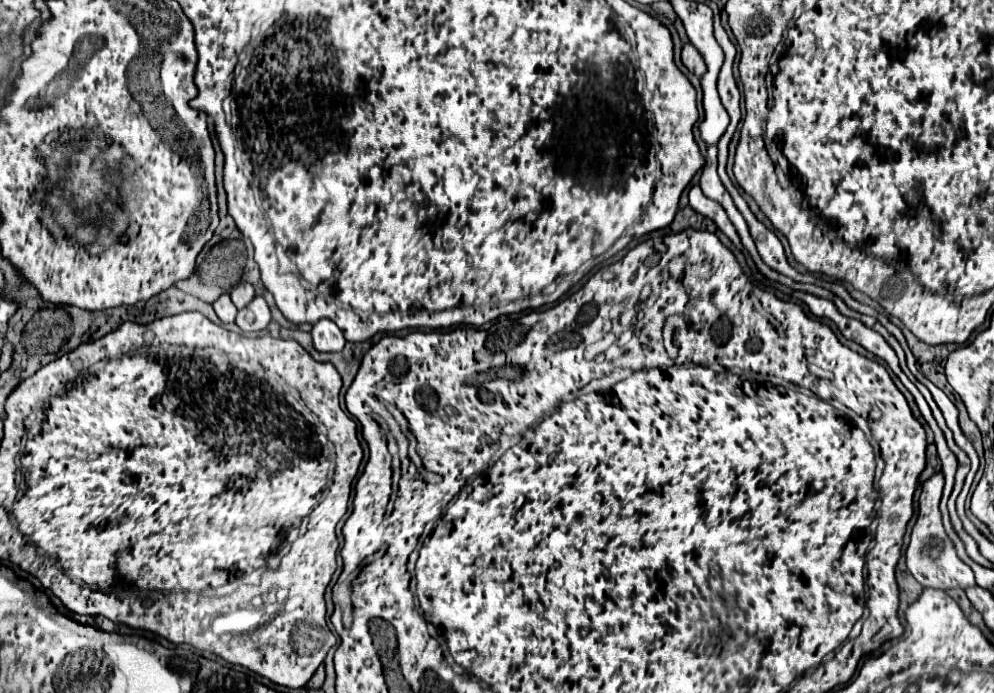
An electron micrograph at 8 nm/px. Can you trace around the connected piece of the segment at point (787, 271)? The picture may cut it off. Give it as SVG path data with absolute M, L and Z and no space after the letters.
M718 163L718 175L720 175L724 187L728 189L728 193L732 195L736 207L738 207L740 213L744 215L744 219L746 219L746 223L748 223L748 227L750 227L752 239L754 239L754 243L756 243L756 247L758 247L758 253L760 253L760 257L762 257L762 261L764 261L768 267L772 267L774 271L778 271L778 273L782 273L782 275L788 275L788 277L794 279L794 281L820 285L820 277L816 277L816 275L802 275L802 273L798 273L794 267L790 267L790 263L786 261L786 253L784 253L784 247L782 247L780 239L778 239L768 227L764 227L764 225L754 217L754 213L750 211L748 203L744 201L744 197L740 195L740 191L734 187L734 183L730 181L730 177L726 175L726 163Z

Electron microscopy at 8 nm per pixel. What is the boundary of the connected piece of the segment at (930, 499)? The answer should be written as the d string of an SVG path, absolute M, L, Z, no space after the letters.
M934 473L922 489L920 495L920 513L918 513L918 521L912 529L912 537L910 537L910 545L906 549L906 565L910 569L910 573L914 575L914 579L922 585L922 587L932 587L932 589L966 589L974 585L974 573L972 569L962 563L954 551L952 541L948 539L944 527L942 527L942 517L940 517L940 495L942 495L942 487L944 487L944 475L942 473Z

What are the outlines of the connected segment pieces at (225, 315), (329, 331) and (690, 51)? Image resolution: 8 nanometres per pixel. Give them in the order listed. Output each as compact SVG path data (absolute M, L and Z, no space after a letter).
M224 293L224 295L214 303L214 311L216 311L216 315L220 317L222 323L234 323L236 313L238 313L238 309L236 309L236 305L232 303L232 299L230 299L228 293Z
M322 319L312 327L312 339L314 339L314 347L316 351L342 351L346 345L346 339L342 335L342 331L336 327L336 323Z
M684 45L684 49L682 49L682 63L684 63L684 67L690 71L690 73L694 73L696 77L702 77L704 73L706 73L706 63L704 63L704 59L702 59L702 55L696 51L696 47L694 45Z

